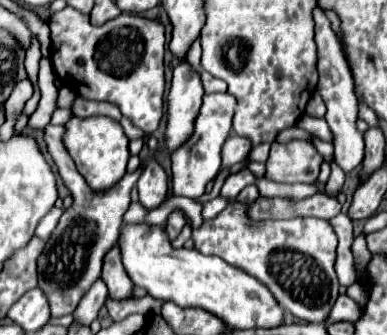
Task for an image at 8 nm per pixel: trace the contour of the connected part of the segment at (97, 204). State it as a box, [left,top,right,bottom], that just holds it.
[39,126,141,318]

